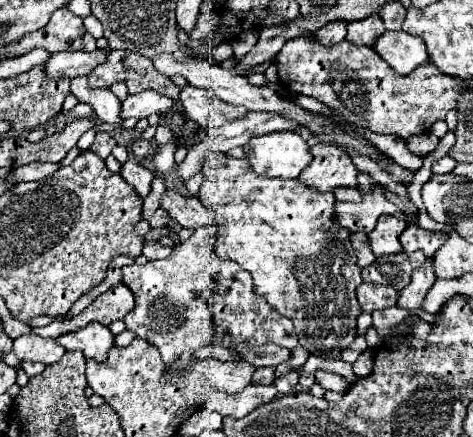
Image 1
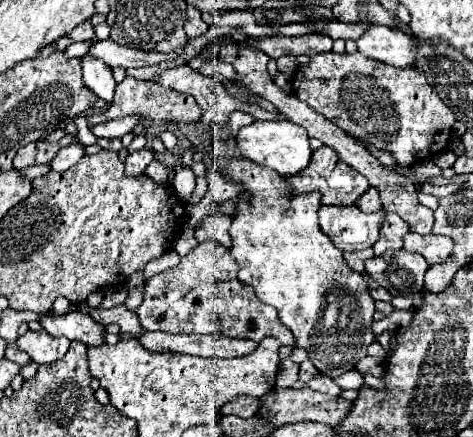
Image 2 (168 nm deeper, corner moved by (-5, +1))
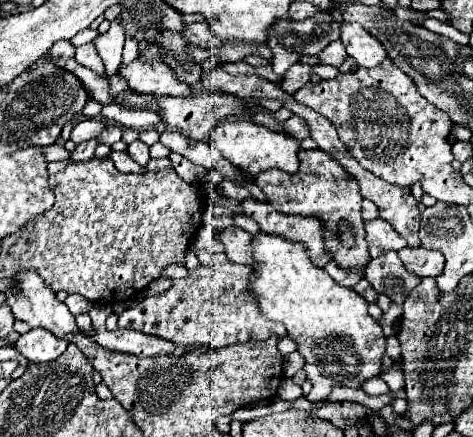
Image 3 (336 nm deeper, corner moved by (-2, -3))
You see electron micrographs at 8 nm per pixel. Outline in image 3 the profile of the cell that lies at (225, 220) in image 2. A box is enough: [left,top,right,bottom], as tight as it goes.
[220,227,252,265]

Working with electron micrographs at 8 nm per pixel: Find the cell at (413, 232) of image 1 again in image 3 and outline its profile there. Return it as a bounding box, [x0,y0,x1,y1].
[398,247,444,277]

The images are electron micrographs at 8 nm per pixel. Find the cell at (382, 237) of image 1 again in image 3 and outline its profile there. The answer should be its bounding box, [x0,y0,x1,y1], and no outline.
[366,219,406,257]

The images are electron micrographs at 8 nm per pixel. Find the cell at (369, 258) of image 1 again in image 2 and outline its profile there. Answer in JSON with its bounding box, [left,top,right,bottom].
[343,249,373,273]

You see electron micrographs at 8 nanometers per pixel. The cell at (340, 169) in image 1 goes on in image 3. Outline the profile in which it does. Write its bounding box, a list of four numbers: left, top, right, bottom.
[254,149,370,271]

